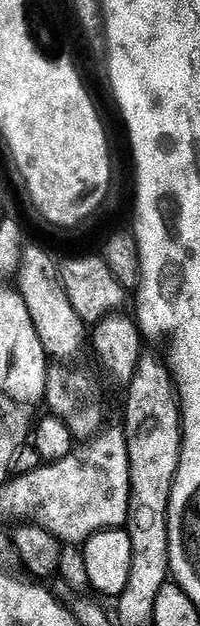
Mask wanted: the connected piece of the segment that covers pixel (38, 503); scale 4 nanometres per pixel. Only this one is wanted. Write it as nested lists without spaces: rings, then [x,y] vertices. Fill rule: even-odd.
[[[121,428],[109,429],[59,461],[43,464],[43,469],[26,471],[26,481],[22,481],[22,489],[18,489],[18,497],[30,497],[30,501],[22,501],[26,519],[37,523],[63,543],[84,543],[94,533],[121,529],[127,524],[130,495],[128,447]]]

